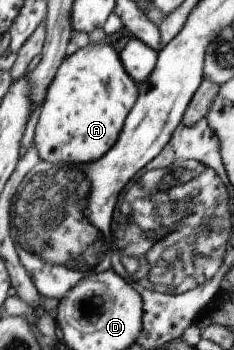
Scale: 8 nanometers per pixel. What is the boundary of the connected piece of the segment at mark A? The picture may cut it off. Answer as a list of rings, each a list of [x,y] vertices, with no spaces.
[[[106,40],[106,44],[90,42],[86,47],[67,55],[56,70],[45,95],[41,113],[37,119],[35,138],[39,159],[51,164],[92,164],[100,159],[117,142],[130,110],[136,103],[138,84],[125,70],[119,53]]]

